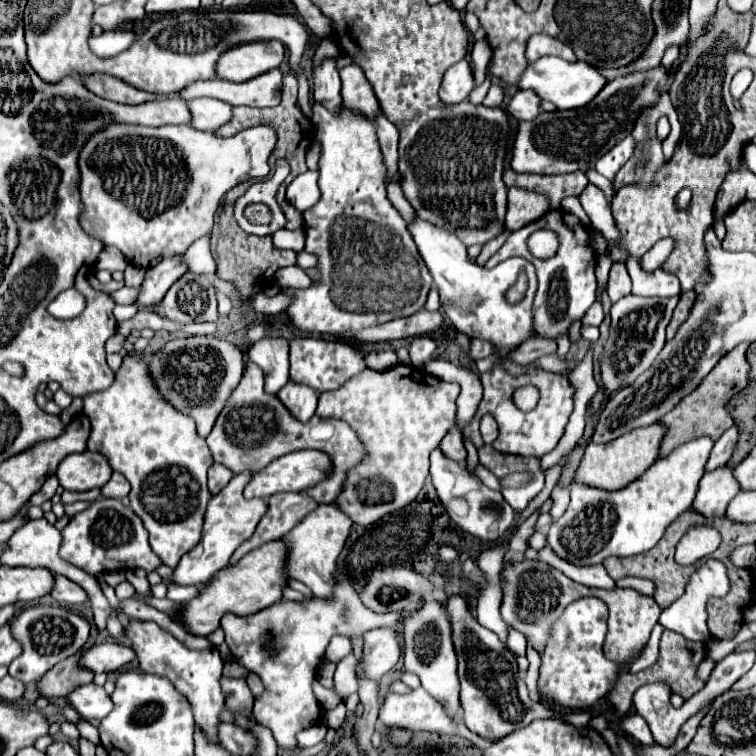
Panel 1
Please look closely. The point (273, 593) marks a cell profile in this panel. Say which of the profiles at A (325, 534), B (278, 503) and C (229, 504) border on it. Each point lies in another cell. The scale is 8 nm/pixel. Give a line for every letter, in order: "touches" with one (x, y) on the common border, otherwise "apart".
A: touches (287, 558)
B: touches (254, 549)
C: touches (215, 576)

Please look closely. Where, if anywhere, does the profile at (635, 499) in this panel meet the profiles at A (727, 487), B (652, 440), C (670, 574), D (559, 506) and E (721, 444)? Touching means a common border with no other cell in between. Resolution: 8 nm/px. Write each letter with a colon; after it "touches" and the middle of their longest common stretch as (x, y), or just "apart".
A: touches (697, 488)
B: touches (617, 489)
C: touches (653, 546)
D: touches (566, 507)
E: touches (709, 456)

